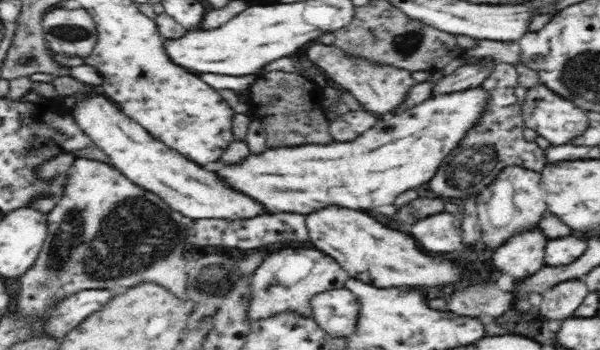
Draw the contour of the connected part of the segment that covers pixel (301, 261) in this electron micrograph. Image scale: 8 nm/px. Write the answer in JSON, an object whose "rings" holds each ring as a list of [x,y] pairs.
{"rings":[[[283,249],[279,253],[271,253],[252,275],[247,313],[251,323],[286,312],[312,318],[311,299],[317,293],[345,287],[345,281],[349,279],[339,263],[317,249]]]}

